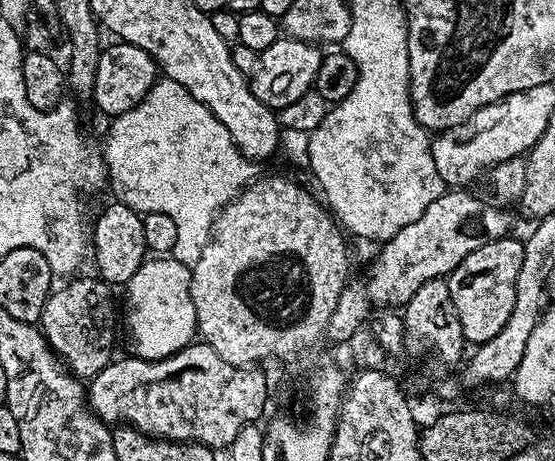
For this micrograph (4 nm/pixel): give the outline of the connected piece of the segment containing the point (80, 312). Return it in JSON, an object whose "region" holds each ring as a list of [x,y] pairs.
{"region":[[[72,277],[67,280],[65,287],[57,286],[49,295],[46,305],[40,314],[39,328],[43,331],[46,341],[52,346],[52,351],[57,359],[81,381],[91,380],[92,376],[114,358],[112,346],[116,343],[116,323],[118,327],[118,315],[116,319],[116,299],[112,296],[113,284],[104,282],[99,277],[93,279],[80,279]]]}

